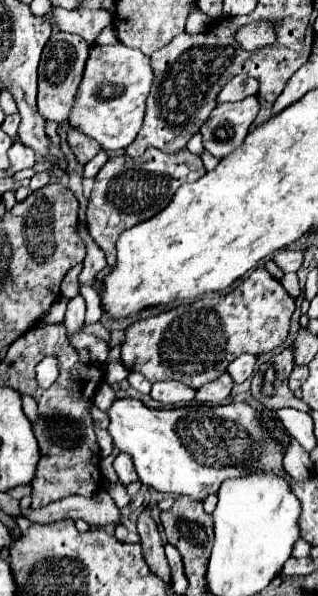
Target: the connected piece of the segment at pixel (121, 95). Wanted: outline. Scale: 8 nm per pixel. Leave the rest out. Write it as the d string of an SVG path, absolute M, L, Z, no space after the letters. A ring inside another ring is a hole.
M122 43L92 45L82 87L70 113L70 127L78 127L108 151L126 149L130 143L134 143L142 129L146 95L150 95L152 79L154 71L150 67L150 57L142 55L138 49L130 49Z

